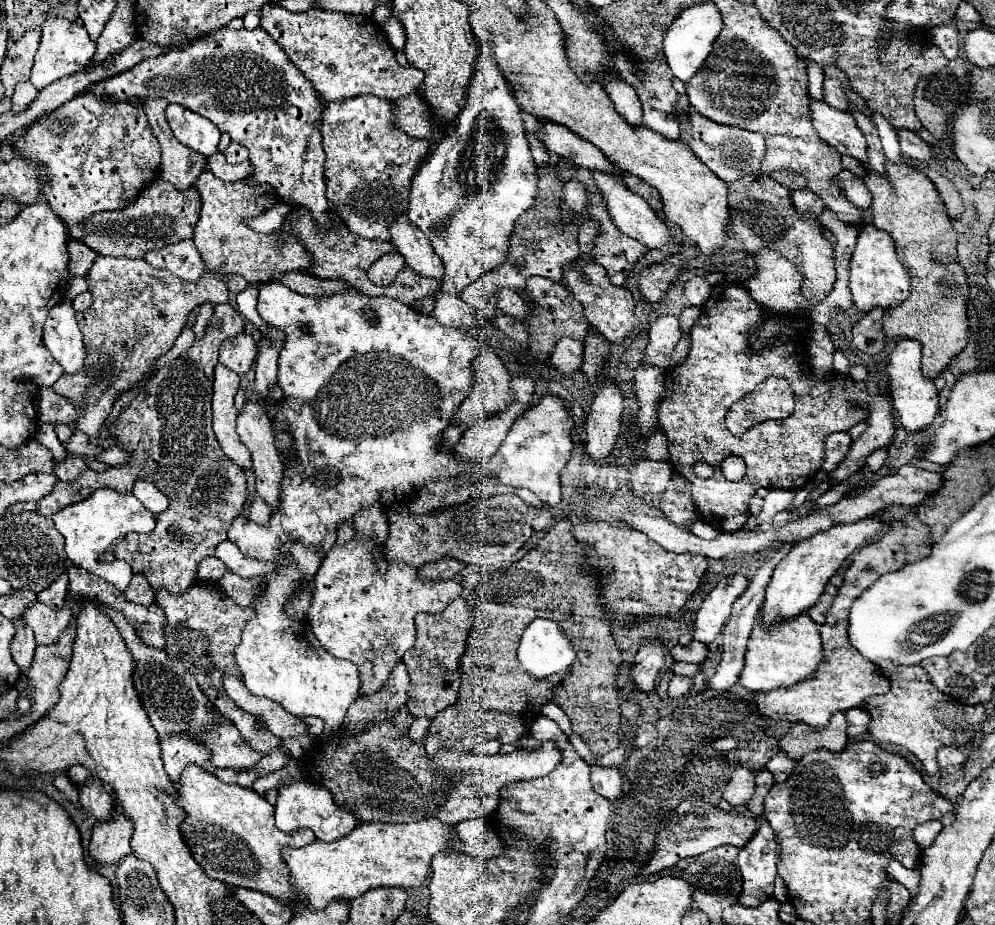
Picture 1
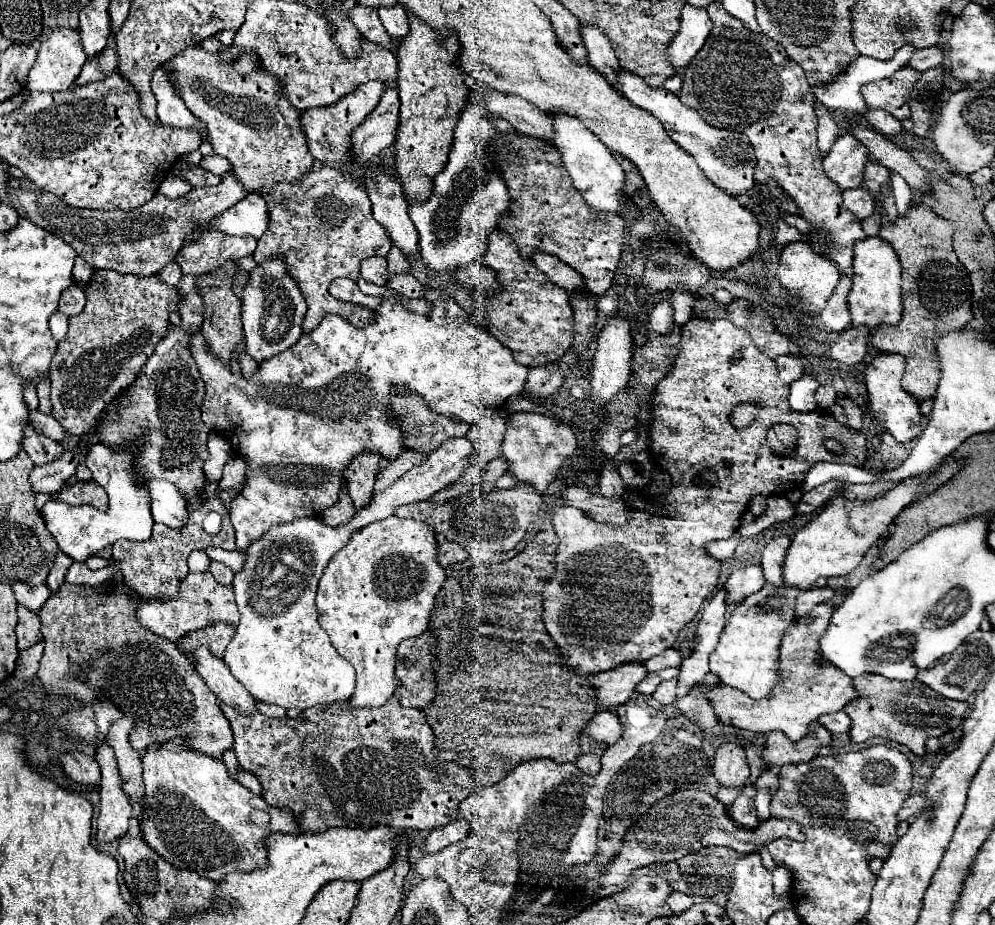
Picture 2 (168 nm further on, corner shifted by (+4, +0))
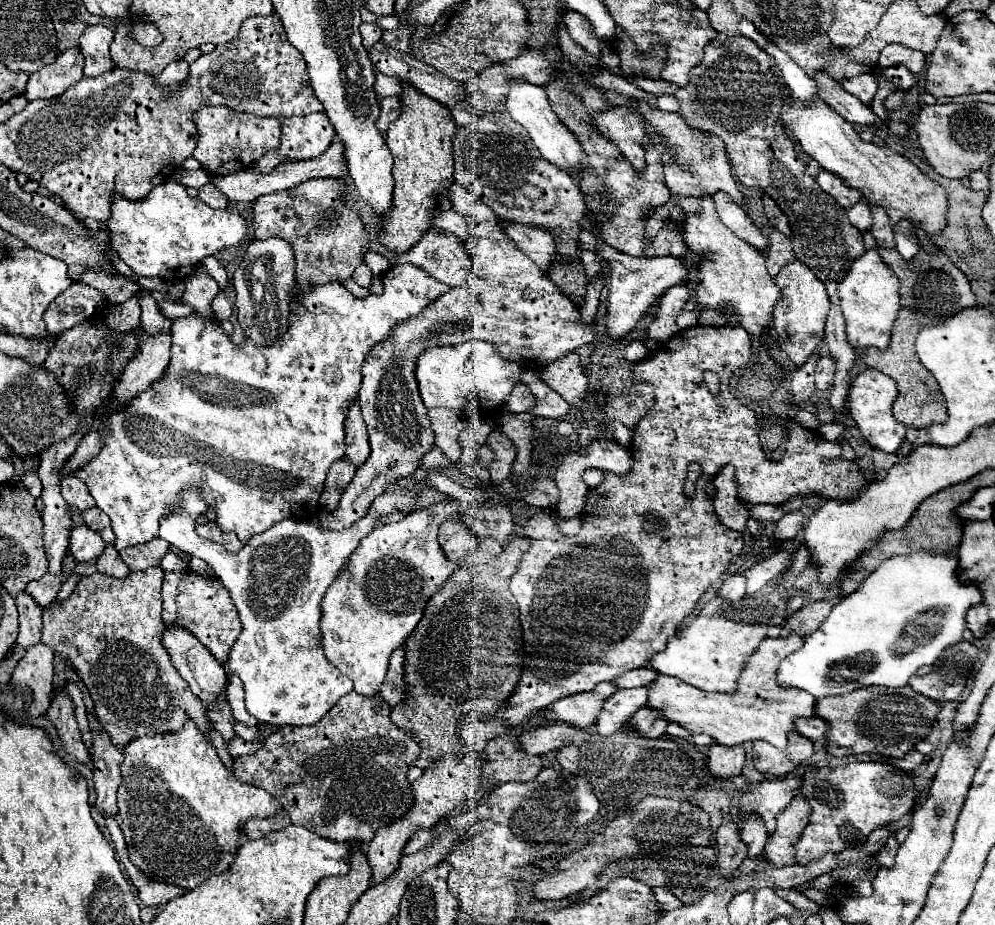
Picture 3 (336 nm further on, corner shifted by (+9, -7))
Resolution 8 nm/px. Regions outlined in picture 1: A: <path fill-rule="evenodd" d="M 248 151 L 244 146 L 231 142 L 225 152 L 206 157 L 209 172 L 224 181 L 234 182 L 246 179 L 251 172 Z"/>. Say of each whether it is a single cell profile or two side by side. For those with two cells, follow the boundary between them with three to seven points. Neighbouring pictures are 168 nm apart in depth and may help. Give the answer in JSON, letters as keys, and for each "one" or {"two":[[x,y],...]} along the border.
{"A":{"two":[[223,154],[231,164],[247,161]]}}

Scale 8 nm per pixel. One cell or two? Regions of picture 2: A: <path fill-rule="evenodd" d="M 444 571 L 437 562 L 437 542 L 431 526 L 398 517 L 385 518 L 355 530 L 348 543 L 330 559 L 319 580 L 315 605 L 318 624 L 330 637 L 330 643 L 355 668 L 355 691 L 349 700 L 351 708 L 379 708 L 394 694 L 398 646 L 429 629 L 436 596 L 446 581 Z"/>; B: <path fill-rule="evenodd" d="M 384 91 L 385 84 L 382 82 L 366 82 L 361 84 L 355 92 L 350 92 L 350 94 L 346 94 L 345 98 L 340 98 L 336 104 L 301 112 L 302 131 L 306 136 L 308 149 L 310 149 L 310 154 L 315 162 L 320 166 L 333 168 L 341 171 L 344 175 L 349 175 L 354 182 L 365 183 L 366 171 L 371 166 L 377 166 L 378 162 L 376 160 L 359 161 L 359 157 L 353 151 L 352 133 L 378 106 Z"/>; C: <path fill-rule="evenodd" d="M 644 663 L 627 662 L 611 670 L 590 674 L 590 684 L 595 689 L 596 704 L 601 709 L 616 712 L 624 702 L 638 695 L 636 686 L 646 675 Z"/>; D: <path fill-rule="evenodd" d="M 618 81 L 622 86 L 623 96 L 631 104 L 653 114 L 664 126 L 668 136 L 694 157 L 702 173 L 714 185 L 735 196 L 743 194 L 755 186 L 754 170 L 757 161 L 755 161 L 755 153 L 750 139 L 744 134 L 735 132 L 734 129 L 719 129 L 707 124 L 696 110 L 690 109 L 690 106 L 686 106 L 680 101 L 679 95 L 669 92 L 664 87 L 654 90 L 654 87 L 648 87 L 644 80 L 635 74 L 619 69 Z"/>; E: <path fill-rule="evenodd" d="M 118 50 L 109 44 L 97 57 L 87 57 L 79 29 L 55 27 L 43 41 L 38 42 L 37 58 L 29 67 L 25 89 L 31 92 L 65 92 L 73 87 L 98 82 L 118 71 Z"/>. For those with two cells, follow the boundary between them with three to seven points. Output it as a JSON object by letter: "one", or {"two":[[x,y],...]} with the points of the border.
{"A":"one","B":"one","C":"one","D":"one","E":{"two":[[87,57],[81,66],[79,74],[73,81],[73,86]]}}

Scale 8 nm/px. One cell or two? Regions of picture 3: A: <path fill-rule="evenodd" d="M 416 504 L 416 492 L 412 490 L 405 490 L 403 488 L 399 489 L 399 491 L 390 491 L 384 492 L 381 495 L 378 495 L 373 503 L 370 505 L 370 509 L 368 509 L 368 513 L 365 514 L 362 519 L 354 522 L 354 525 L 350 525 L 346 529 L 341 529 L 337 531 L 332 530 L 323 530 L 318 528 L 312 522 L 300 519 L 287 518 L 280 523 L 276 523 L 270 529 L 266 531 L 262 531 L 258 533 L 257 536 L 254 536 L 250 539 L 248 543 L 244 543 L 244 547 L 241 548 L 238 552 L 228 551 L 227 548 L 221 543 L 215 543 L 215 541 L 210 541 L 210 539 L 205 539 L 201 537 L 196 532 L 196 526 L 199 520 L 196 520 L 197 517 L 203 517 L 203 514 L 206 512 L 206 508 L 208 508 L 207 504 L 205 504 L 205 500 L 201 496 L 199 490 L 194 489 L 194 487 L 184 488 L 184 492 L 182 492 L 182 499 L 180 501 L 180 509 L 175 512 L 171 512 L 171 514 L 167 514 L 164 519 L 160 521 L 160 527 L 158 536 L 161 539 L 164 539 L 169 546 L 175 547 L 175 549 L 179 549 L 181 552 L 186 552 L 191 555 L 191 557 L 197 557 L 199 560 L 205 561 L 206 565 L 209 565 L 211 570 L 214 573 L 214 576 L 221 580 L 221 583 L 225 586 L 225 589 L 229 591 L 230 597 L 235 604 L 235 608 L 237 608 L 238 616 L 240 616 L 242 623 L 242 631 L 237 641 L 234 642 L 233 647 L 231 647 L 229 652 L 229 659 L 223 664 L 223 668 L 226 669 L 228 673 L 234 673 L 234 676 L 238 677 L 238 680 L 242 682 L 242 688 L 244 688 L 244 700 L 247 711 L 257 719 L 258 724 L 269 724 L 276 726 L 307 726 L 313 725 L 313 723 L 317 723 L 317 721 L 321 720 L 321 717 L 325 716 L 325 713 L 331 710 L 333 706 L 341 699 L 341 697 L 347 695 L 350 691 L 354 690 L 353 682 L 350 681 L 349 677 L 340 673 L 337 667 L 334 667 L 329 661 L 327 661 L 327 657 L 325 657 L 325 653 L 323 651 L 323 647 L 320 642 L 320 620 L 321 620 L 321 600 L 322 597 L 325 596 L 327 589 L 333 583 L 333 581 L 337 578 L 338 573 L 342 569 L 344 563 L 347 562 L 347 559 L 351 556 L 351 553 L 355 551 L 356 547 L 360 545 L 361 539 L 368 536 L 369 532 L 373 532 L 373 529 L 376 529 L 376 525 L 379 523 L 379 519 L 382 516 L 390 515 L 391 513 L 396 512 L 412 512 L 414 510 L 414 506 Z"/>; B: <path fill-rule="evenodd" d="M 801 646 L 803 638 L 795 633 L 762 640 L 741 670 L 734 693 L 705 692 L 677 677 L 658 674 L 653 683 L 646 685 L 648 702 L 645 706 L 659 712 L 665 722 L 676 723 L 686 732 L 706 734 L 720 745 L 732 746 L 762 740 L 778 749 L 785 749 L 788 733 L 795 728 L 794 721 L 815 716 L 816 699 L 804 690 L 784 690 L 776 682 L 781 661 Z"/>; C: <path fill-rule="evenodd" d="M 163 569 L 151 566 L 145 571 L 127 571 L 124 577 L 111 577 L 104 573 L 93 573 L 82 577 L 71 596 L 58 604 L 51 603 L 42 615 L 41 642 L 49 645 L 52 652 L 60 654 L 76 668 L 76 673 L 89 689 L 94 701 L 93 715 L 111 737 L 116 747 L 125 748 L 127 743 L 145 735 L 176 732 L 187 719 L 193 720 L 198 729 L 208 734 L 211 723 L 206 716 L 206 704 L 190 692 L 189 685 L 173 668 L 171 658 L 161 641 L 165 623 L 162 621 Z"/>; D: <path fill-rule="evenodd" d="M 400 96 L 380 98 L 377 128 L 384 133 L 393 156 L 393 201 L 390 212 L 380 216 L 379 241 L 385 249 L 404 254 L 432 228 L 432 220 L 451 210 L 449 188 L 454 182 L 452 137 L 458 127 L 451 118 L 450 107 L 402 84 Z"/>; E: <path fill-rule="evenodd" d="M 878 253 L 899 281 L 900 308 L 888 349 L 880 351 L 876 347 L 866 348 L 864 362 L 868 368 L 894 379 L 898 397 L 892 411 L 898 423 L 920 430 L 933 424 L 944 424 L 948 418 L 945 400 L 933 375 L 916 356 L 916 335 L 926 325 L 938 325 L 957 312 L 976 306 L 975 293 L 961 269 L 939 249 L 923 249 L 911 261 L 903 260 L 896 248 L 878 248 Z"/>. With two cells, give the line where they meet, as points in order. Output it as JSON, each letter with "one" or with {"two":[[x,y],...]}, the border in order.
{"A":"one","B":"one","C":"one","D":{"two":[[400,96],[400,113],[388,127],[386,134]]},"E":"one"}

